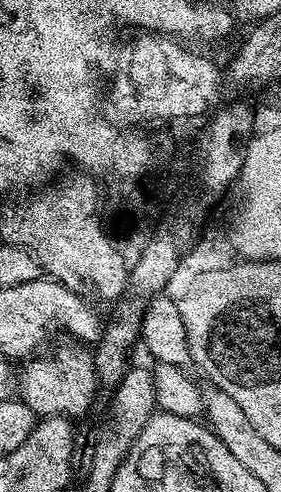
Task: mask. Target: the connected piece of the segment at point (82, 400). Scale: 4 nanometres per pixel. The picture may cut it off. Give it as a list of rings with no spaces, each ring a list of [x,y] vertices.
[[[79,342],[63,344],[52,356],[39,356],[28,359],[23,373],[18,373],[18,395],[40,417],[66,414],[68,417],[83,416],[91,408],[95,396],[95,357],[90,347]]]

